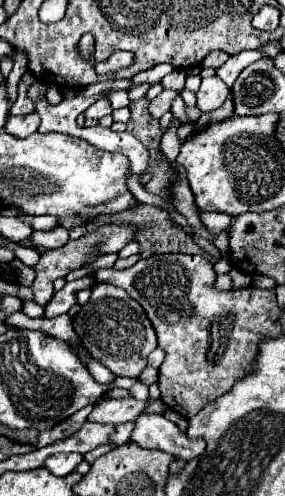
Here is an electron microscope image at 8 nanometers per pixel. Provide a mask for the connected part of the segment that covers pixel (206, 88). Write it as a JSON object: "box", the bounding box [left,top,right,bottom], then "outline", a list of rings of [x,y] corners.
{"box":[196,77,230,113],"outline":[[[206,77],[206,79],[202,79],[202,85],[196,93],[196,99],[198,99],[196,107],[204,113],[214,111],[214,109],[222,107],[228,93],[230,93],[230,87],[220,77]]]}

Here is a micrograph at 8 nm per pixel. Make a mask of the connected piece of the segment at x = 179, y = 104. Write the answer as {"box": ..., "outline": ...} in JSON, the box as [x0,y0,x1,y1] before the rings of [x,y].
{"box":[171,95,188,124],"outline":[[[181,95],[177,96],[174,99],[172,103],[171,111],[173,112],[173,115],[178,119],[178,121],[180,121],[180,124],[184,124],[188,122],[188,118],[186,116],[186,110],[184,107],[184,101]]]}

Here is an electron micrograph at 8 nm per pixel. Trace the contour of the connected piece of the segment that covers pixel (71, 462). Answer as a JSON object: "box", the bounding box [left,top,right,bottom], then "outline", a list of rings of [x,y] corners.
{"box":[44,453,82,477],"outline":[[[56,453],[56,455],[50,455],[46,461],[44,461],[44,467],[48,471],[52,471],[54,475],[58,477],[64,477],[68,473],[72,473],[72,469],[82,463],[82,455],[80,453]]]}

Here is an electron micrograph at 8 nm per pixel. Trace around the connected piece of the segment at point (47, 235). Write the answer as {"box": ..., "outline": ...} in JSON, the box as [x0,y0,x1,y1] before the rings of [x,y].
{"box":[32,227,68,249],"outline":[[[56,227],[56,229],[50,229],[50,231],[36,231],[32,235],[32,241],[38,247],[56,249],[56,247],[60,247],[60,245],[64,245],[68,241],[68,229]]]}

